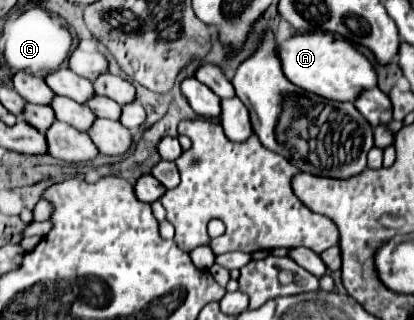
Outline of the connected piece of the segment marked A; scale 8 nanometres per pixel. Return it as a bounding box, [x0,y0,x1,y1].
[276,32,376,102]

